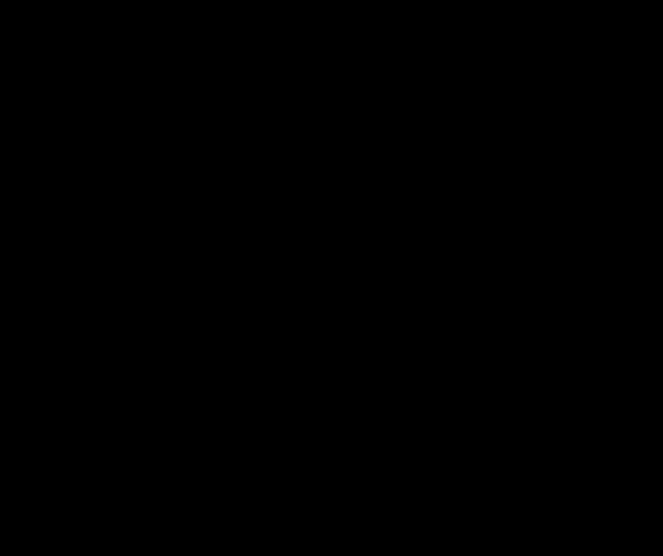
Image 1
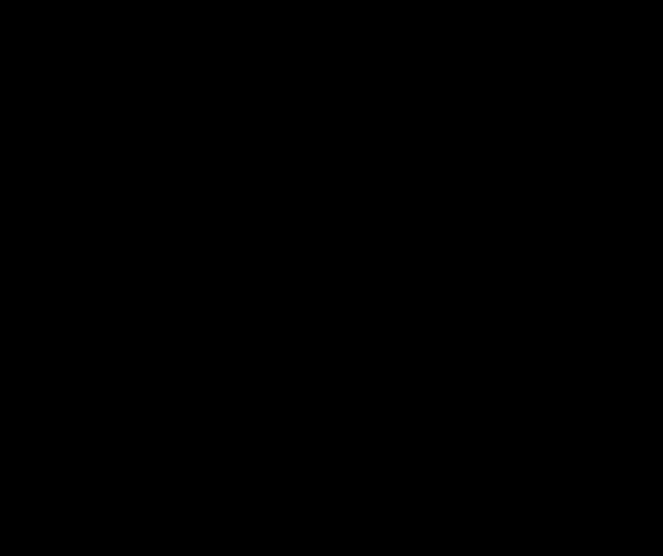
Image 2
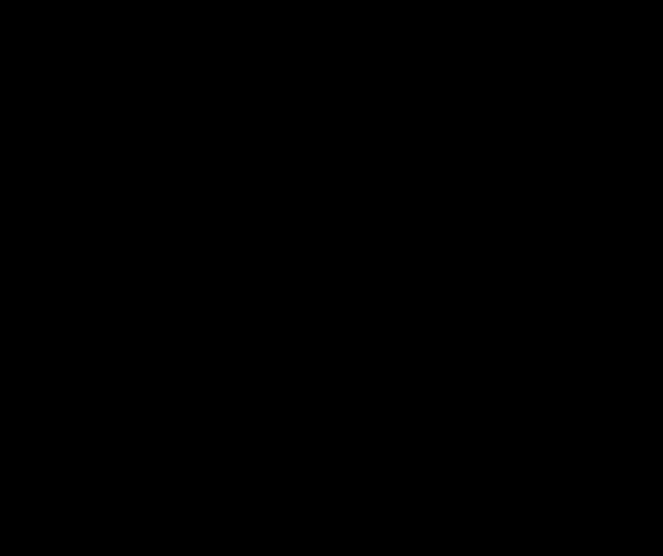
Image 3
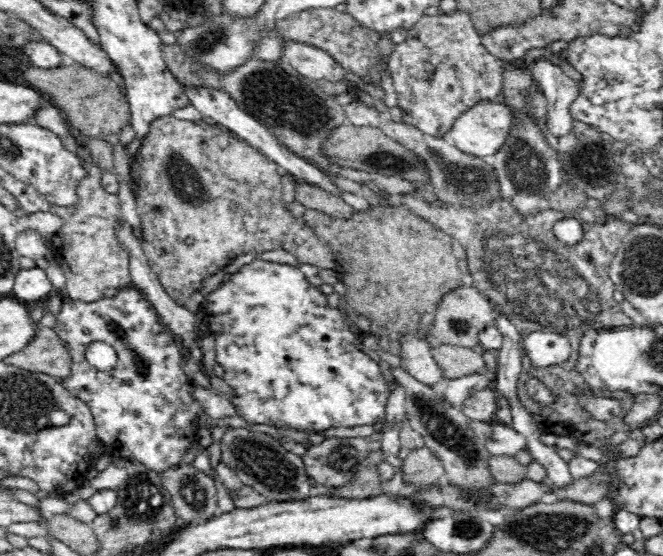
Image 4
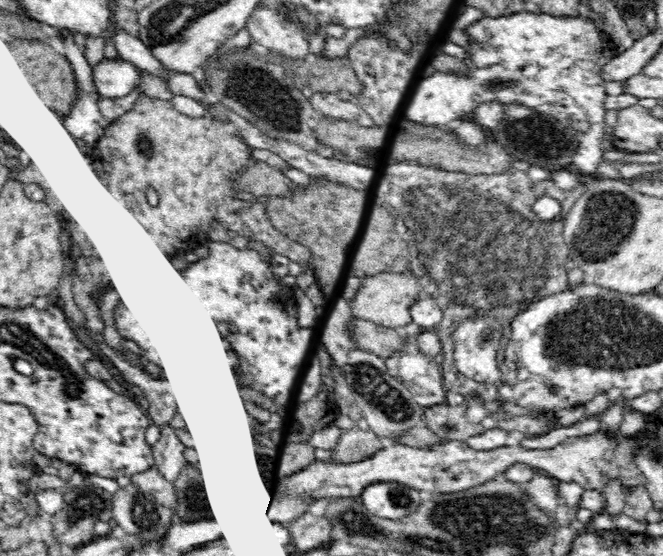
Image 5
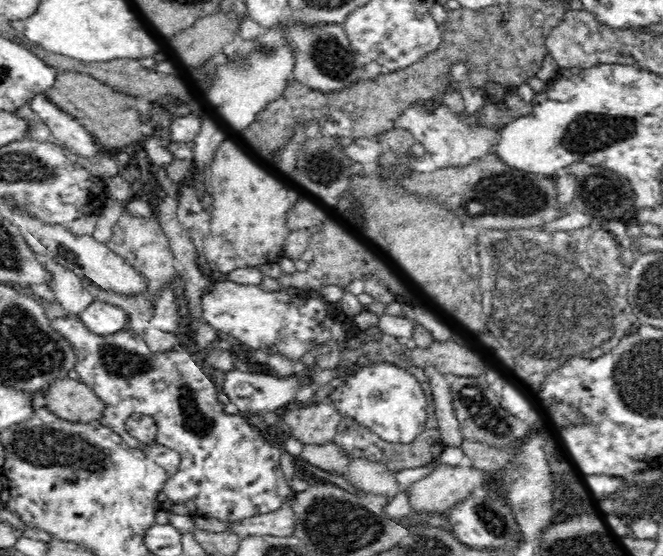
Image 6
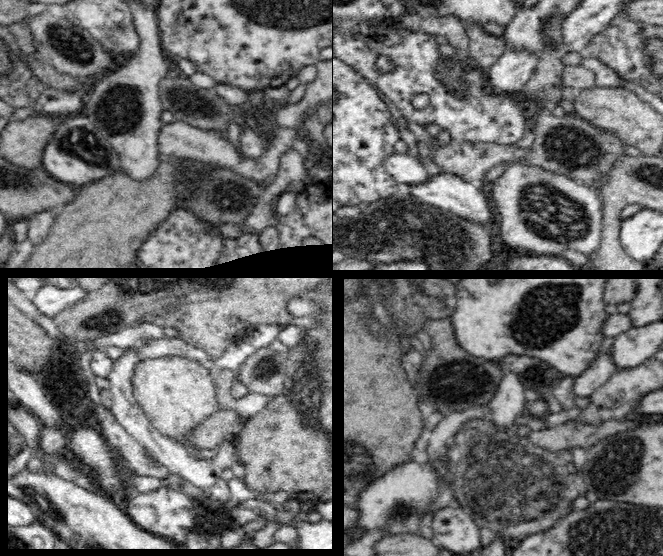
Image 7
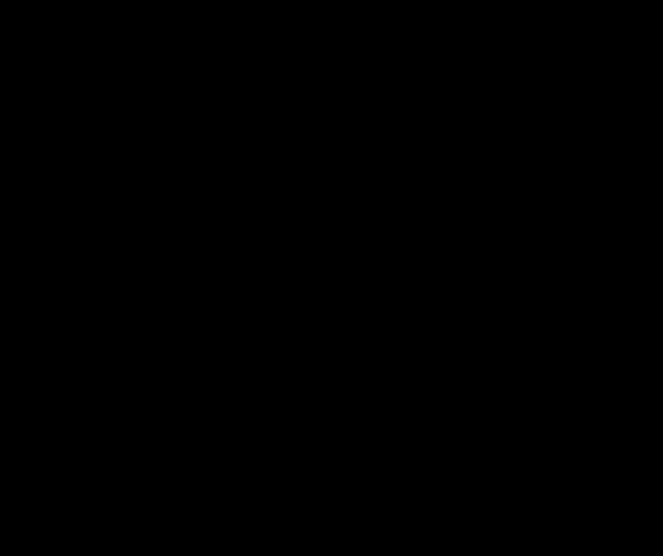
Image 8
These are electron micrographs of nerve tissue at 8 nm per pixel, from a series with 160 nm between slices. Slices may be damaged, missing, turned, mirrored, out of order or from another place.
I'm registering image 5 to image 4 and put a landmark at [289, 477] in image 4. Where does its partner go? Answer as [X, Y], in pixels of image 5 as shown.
[268, 457]

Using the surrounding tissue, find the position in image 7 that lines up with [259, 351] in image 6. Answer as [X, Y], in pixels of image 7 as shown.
[519, 7]

